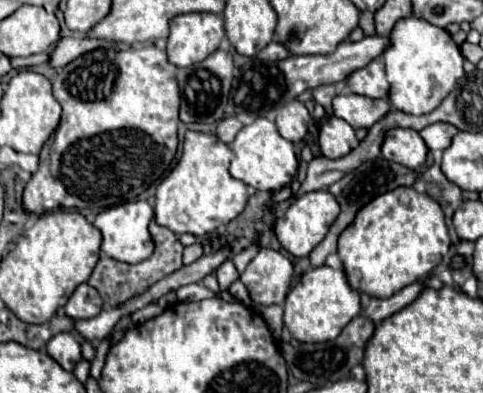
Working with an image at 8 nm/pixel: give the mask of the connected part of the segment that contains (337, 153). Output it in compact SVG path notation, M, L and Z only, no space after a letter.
M330 117L320 125L320 153L328 159L340 159L358 147L354 129L338 117Z

